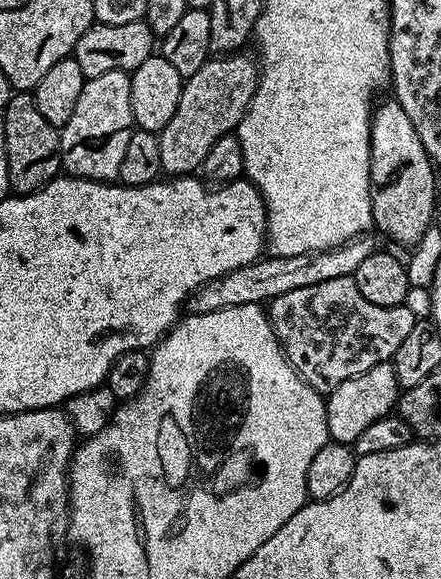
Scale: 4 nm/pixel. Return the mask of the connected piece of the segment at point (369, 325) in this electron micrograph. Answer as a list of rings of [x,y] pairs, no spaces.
[[[353,277],[324,280],[324,284],[312,284],[308,288],[292,288],[292,292],[284,292],[284,296],[276,296],[268,303],[270,323],[275,336],[282,346],[290,367],[306,381],[317,394],[330,394],[344,380],[352,380],[352,376],[360,376],[360,372],[368,372],[368,368],[376,368],[376,364],[390,362],[396,348],[412,332],[416,315],[409,310],[409,305],[381,306],[364,300],[360,288],[356,288]]]

